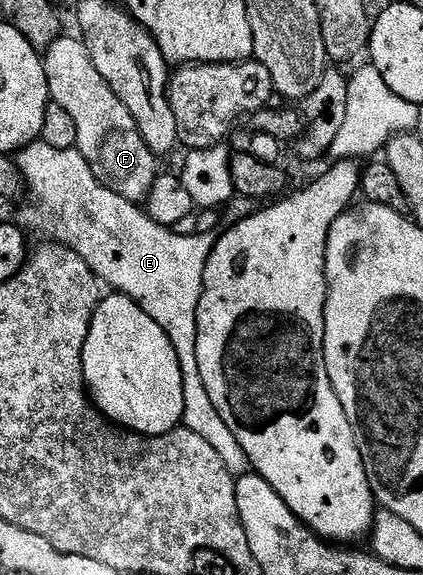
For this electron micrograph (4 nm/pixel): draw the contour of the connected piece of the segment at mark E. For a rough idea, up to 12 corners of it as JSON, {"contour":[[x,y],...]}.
{"contour":[[77,147],[16,162],[23,219],[164,327],[182,425],[233,477],[248,455],[196,363],[215,234],[101,185]]}

